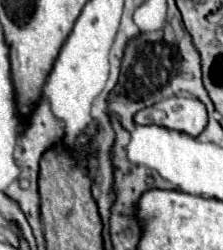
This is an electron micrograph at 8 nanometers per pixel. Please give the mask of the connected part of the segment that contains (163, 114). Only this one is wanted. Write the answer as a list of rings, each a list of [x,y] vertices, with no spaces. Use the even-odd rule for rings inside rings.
[[[169,97],[135,115],[137,125],[159,125],[197,137],[207,125],[207,111],[201,101],[193,97]]]

